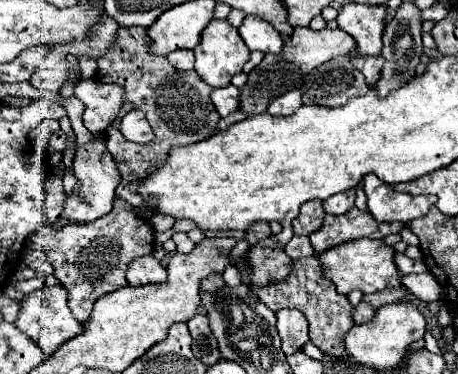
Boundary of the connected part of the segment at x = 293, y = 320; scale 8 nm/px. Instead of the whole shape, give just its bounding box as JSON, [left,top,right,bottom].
[277,310,309,354]

